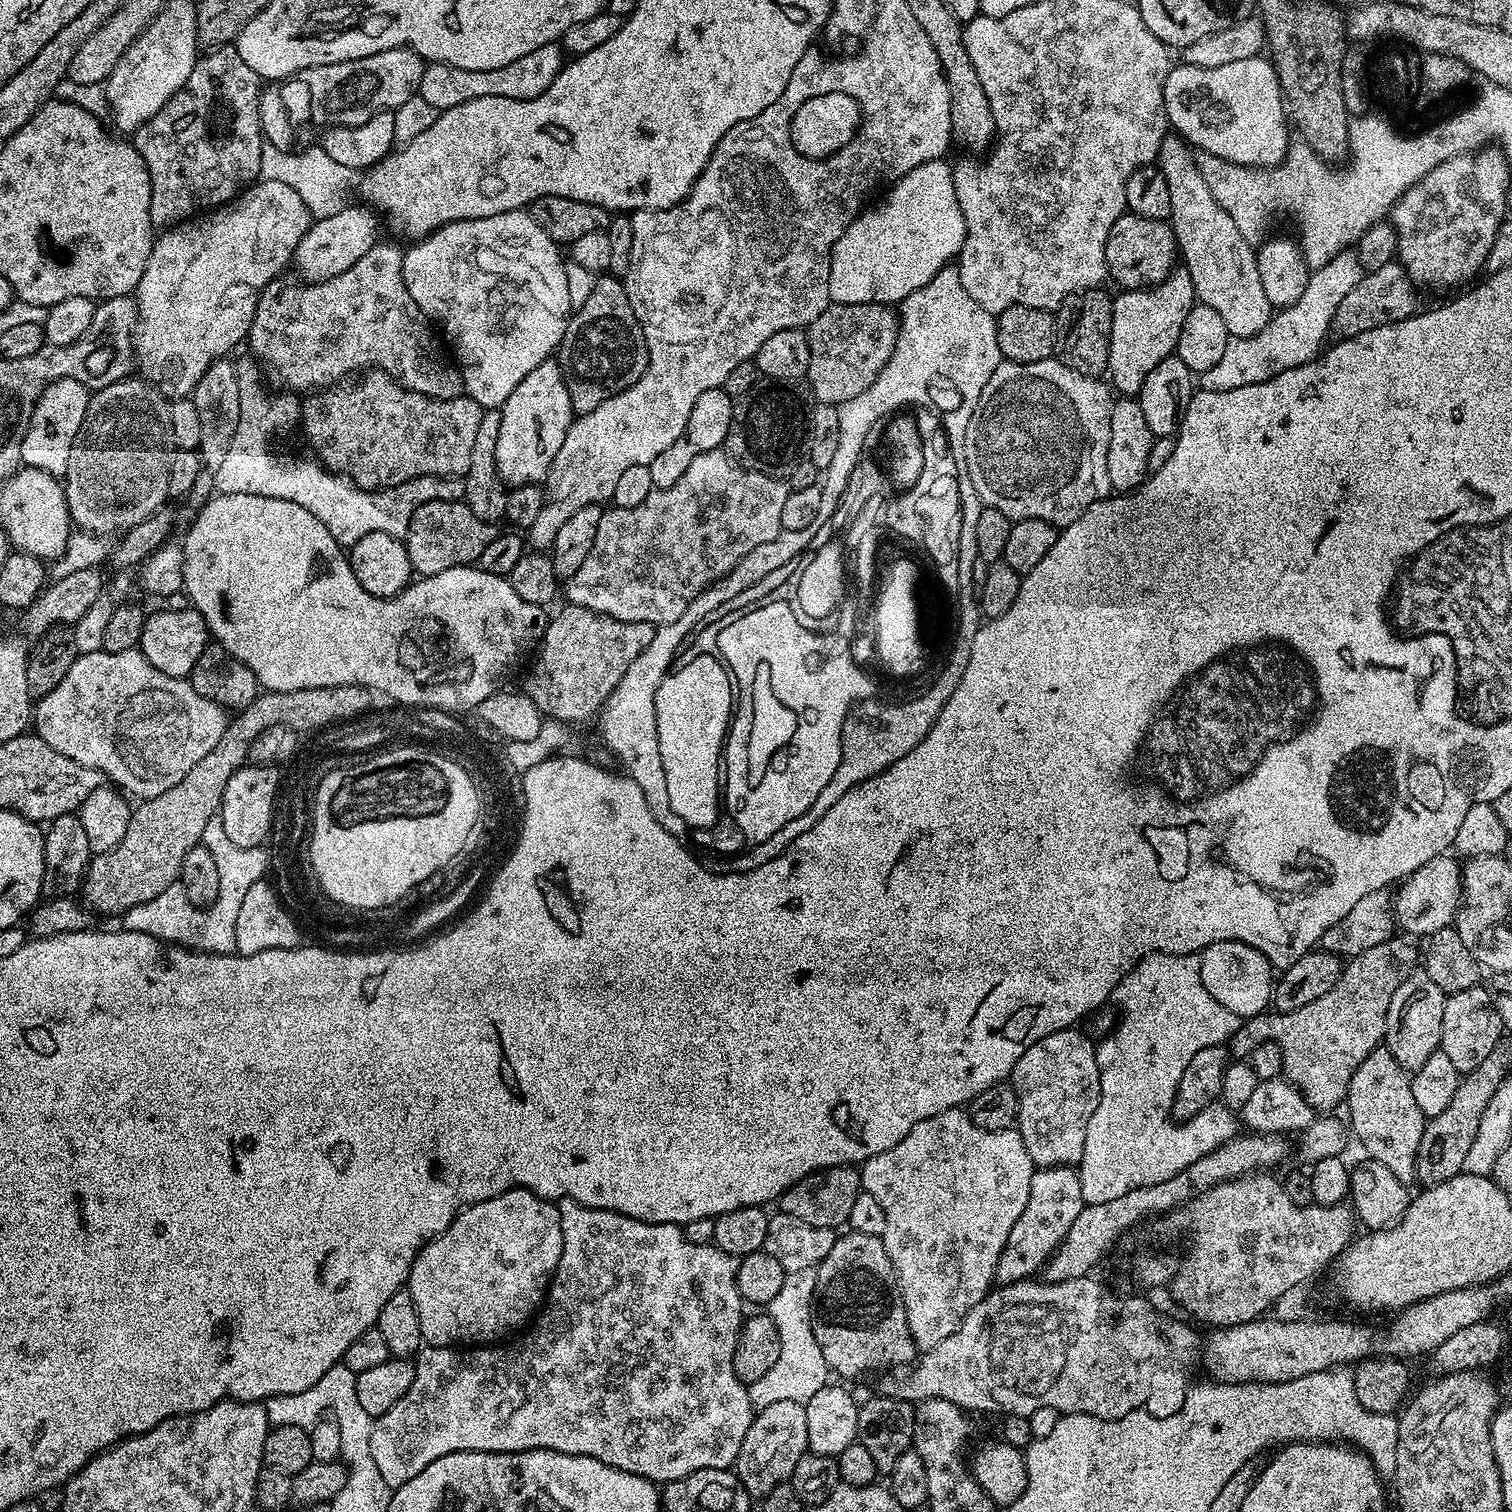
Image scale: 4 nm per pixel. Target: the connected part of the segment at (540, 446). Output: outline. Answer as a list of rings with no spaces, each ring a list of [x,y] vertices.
[[[549,358],[538,366],[534,366],[534,370],[530,370],[530,374],[526,374],[526,378],[522,378],[518,386],[514,386],[514,394],[506,398],[499,413],[502,418],[502,426],[498,429],[496,439],[496,465],[500,479],[508,486],[540,484],[547,481],[554,458],[558,458],[558,450],[562,450],[562,442],[566,442],[566,434],[574,419],[570,394],[566,390],[566,382],[559,363]]]

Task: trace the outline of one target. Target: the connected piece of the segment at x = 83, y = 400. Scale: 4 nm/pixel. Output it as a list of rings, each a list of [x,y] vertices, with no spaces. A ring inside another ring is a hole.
[[[74,378],[52,380],[44,388],[32,411],[20,451],[21,465],[49,472],[57,478],[63,477],[70,462],[72,437],[82,426],[89,399],[89,385],[78,382]]]

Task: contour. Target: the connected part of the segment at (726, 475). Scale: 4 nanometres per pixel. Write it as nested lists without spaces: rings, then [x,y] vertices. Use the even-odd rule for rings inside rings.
[[[719,451],[698,454],[696,461],[690,466],[686,466],[686,474],[678,478],[678,482],[669,488],[658,488],[642,502],[642,506],[633,508],[609,507],[602,514],[602,522],[598,522],[598,534],[594,534],[594,546],[590,546],[590,554],[586,554],[586,562],[578,566],[578,570],[573,576],[567,577],[568,584],[567,603],[586,606],[598,614],[606,614],[610,618],[618,618],[622,622],[650,622],[657,626],[672,626],[678,618],[682,618],[682,610],[686,610],[688,601],[703,592],[705,588],[715,584],[717,580],[722,579],[750,550],[758,550],[758,546],[763,544],[773,544],[780,538],[782,531],[782,506],[786,506],[786,498],[790,491],[787,483],[783,479],[767,476],[761,472],[751,472],[745,468],[739,468],[730,459],[724,458],[720,461],[721,453]]]

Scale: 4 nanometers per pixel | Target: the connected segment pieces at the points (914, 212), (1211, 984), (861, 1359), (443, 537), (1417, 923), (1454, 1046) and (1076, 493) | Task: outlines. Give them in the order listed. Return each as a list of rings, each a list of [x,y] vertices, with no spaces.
[[[937,158],[922,162],[914,170],[904,174],[903,180],[897,180],[891,185],[892,188],[885,194],[884,200],[880,200],[876,205],[865,207],[860,215],[853,220],[849,228],[844,231],[843,236],[836,241],[832,249],[832,261],[830,262],[830,301],[833,304],[886,304],[889,306],[899,305],[901,300],[905,300],[914,290],[926,286],[938,274],[940,268],[947,268],[959,257],[964,245],[964,219],[960,203],[956,197],[956,187],[954,186],[954,168],[947,164],[947,159]]]
[[[1223,940],[1214,942],[1209,948],[1205,948],[1203,952],[1199,953],[1199,958],[1202,986],[1206,986],[1206,990],[1210,990],[1210,994],[1214,998],[1214,1002],[1222,1002],[1222,1006],[1226,1006],[1226,1010],[1230,1010],[1238,1017],[1249,1018],[1263,1013],[1271,1005],[1274,965],[1261,952],[1254,950],[1254,946],[1246,946],[1237,940]]]
[[[851,1230],[845,1232],[845,1236],[843,1233],[834,1242],[834,1250],[830,1250],[830,1254],[826,1254],[826,1258],[816,1268],[816,1298],[812,1314],[812,1329],[814,1330],[814,1338],[818,1338],[818,1346],[822,1346],[822,1354],[826,1358],[828,1367],[835,1375],[837,1372],[838,1375],[852,1380],[855,1376],[862,1375],[863,1372],[874,1371],[875,1368],[888,1368],[891,1364],[900,1364],[896,1366],[911,1365],[917,1359],[918,1349],[914,1341],[912,1341],[910,1326],[906,1322],[906,1310],[900,1297],[900,1288],[896,1285],[896,1272],[892,1269],[892,1260],[884,1249],[883,1239],[878,1236],[871,1236],[870,1234],[862,1234],[861,1232],[853,1232]]]
[[[431,500],[414,510],[404,537],[410,566],[417,577],[442,574],[442,570],[472,566],[479,561],[482,550],[494,542],[497,529],[482,519],[463,500]]]
[[[1455,855],[1435,856],[1426,866],[1399,885],[1400,893],[1394,896],[1394,920],[1412,936],[1429,938],[1449,927],[1462,907],[1462,864]]]
[[[1477,986],[1461,990],[1449,995],[1444,1002],[1439,1051],[1444,1052],[1450,1062],[1454,1062],[1461,1074],[1482,1066],[1482,1061],[1489,1056],[1490,1050],[1494,1050],[1494,1046],[1506,1032],[1502,1018],[1498,1016],[1498,1010],[1495,1008],[1493,993],[1485,988]]]
[[[1049,358],[1029,364],[1001,362],[998,370],[990,374],[978,406],[974,406],[962,449],[970,482],[981,505],[1002,510],[1013,522],[1038,518],[1067,526],[1094,502],[1108,499],[1112,487],[1110,474],[1106,474],[1106,450],[1110,446],[1113,403],[1113,389],[1103,379],[1078,374],[1063,359]]]

